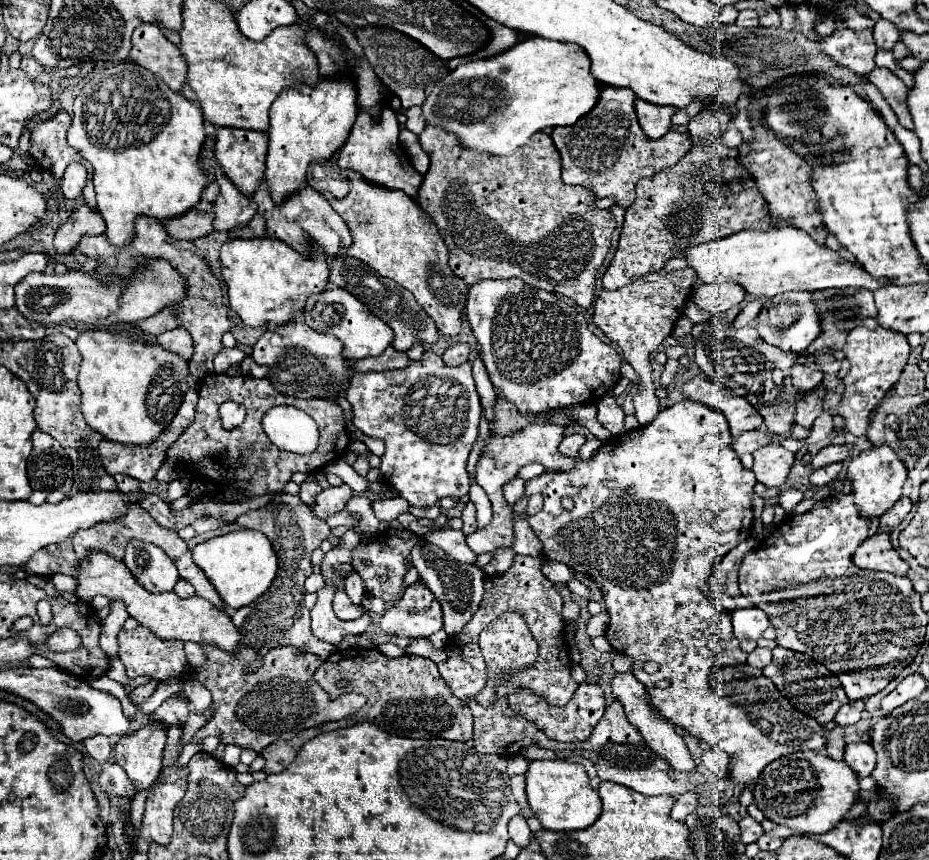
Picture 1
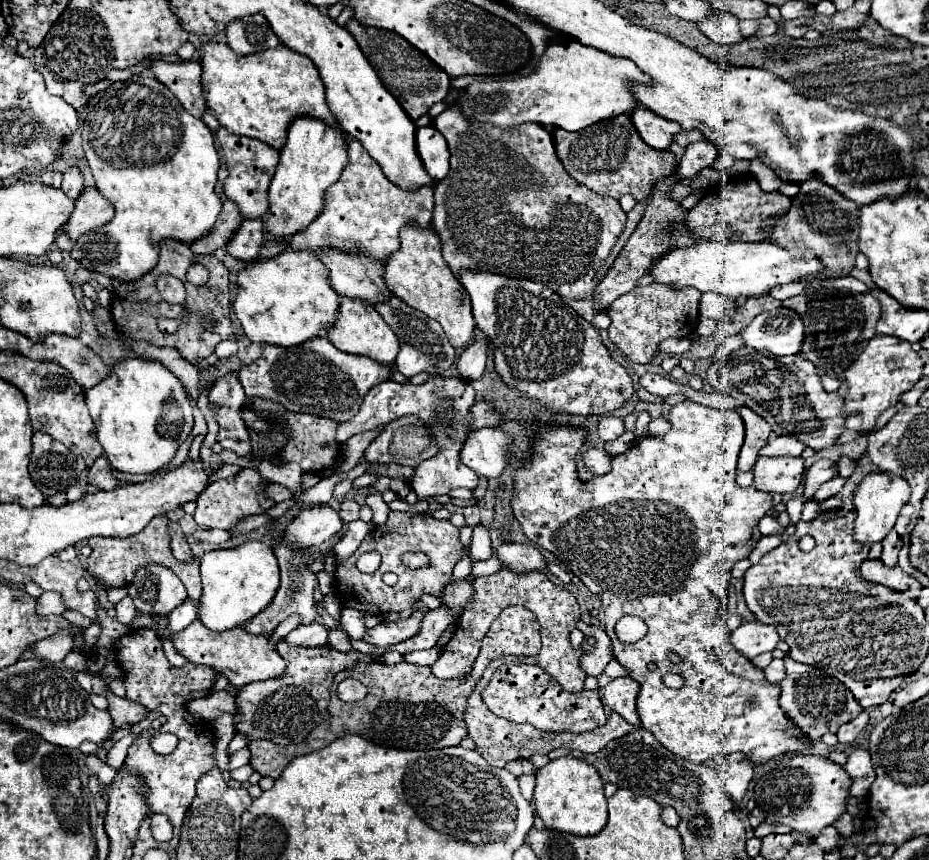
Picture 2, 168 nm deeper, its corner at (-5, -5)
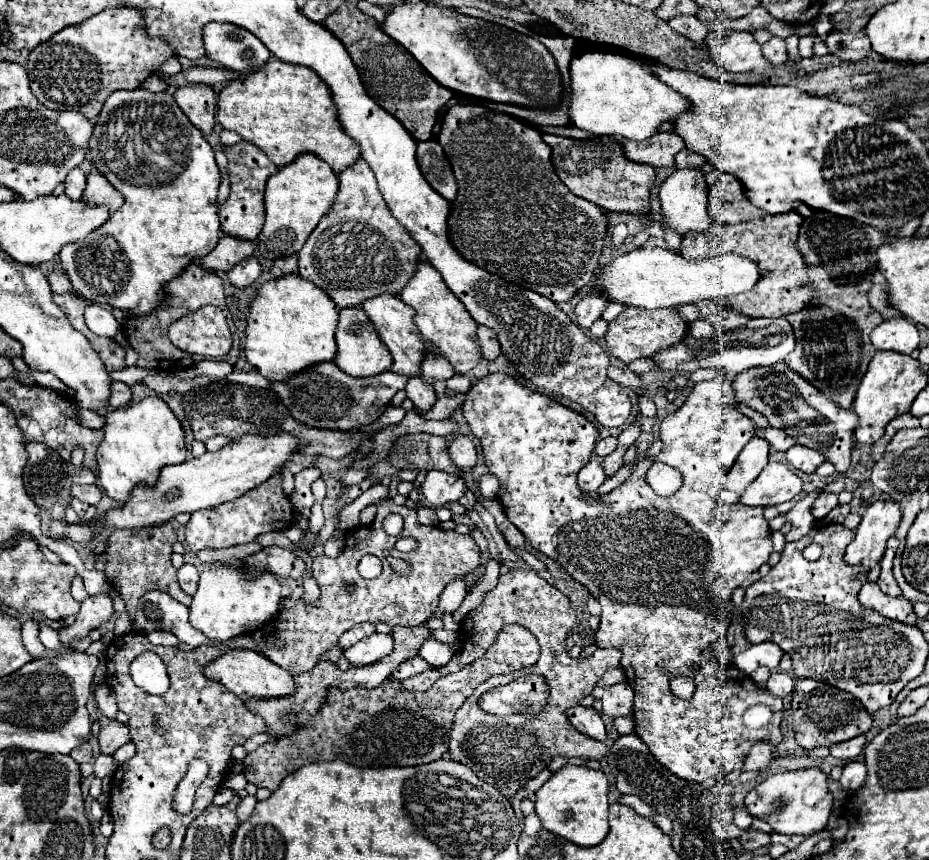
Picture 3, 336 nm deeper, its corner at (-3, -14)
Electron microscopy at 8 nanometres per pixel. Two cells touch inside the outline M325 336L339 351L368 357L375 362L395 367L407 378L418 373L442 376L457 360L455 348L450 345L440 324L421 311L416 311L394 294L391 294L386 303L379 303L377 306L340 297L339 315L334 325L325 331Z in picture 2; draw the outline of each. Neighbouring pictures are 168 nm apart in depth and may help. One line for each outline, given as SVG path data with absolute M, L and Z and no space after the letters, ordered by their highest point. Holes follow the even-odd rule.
M391 294L386 303L374 306L376 312L388 323L390 329L398 337L400 351L394 361L393 367L407 378L414 377L418 373L428 373L430 376L442 376L446 369L452 367L456 357L455 348L450 345L440 324L434 319L429 319L421 311L404 303L400 297Z
M340 297L339 315L334 325L325 331L325 336L343 353L368 357L391 367L400 351L398 337L374 306L349 297Z

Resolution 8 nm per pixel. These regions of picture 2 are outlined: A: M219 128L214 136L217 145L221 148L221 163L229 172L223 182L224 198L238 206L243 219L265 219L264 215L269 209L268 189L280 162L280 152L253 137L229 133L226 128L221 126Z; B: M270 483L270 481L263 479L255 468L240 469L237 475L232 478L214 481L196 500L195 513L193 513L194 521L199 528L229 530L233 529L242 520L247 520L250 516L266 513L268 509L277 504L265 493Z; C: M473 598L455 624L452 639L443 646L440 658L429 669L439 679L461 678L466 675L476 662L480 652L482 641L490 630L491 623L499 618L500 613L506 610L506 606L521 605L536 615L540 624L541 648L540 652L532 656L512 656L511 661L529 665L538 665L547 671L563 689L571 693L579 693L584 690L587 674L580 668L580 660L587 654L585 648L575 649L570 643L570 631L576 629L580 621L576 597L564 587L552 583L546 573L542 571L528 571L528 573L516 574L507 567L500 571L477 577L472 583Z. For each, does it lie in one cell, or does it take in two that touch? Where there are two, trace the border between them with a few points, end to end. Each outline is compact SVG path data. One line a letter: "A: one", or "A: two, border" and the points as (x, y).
A: one
B: one
C: one

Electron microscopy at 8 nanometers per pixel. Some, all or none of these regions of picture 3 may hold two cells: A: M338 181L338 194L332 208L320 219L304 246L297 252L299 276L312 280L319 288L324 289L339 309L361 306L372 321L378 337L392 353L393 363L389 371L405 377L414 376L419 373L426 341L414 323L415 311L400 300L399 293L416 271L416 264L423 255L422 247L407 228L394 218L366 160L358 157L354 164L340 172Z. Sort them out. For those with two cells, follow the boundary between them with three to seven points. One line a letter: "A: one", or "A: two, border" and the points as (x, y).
A: two, border (398, 295), (390, 292), (380, 292), (377, 295), (367, 296), (360, 305)

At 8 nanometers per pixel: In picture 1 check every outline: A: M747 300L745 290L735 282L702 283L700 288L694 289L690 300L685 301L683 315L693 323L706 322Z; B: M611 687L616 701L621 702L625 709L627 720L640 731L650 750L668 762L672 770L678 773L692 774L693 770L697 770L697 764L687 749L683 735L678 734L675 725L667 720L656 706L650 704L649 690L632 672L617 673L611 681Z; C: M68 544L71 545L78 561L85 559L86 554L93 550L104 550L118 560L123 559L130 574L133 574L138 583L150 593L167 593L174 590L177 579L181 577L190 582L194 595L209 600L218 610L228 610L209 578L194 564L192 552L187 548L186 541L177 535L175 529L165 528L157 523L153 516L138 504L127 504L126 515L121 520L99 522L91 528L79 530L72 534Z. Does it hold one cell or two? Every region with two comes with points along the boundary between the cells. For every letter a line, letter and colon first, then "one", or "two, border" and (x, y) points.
A: two, border (690, 300), (702, 309), (705, 309), (712, 316)
B: one
C: two, border (123, 558), (124, 547), (130, 539), (149, 541), (161, 548), (172, 561), (179, 576)

